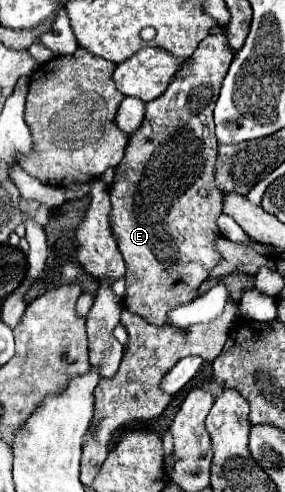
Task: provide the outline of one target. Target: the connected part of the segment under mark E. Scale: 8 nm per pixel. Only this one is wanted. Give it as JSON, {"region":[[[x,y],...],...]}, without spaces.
{"region":[[[225,32],[207,36],[197,46],[191,58],[187,58],[183,68],[179,68],[175,74],[165,94],[145,106],[145,118],[141,126],[129,136],[125,156],[115,168],[115,176],[109,186],[109,226],[127,266],[127,290],[123,306],[155,326],[173,326],[167,320],[167,314],[177,306],[195,300],[199,286],[221,262],[221,254],[217,252],[215,242],[221,236],[217,218],[221,216],[223,194],[215,186],[215,160],[219,142],[215,138],[213,106],[217,102],[219,86],[227,74],[231,58],[233,56],[231,50],[227,50]]]}

